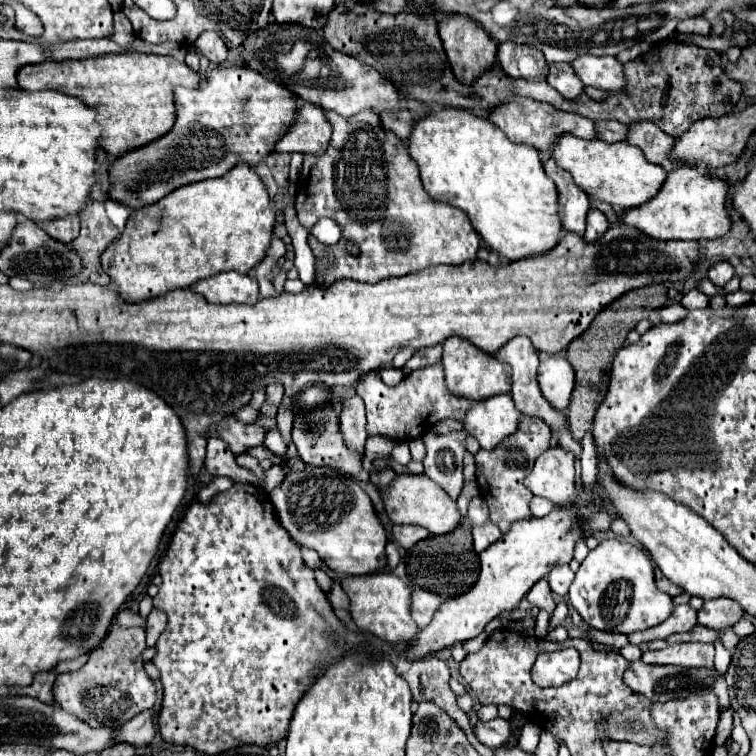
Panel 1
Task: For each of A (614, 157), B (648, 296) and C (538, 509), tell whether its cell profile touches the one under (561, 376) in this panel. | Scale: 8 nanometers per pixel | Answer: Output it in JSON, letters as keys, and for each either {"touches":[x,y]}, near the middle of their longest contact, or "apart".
{"A":"apart","B":{"touches":[568,361]},"C":"apart"}

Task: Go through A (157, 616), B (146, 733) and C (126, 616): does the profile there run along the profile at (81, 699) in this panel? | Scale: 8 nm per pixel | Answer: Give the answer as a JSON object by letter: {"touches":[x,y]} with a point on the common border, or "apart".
{"A":{"touches":[145,637]},"B":{"touches":[133,717]},"C":{"touches":[128,626]}}

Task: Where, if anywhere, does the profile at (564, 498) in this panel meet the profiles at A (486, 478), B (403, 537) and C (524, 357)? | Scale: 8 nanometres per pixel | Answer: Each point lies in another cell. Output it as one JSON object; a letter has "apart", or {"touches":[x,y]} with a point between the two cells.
{"A":{"touches":[529,471]},"B":"apart","C":{"touches":[568,450]}}

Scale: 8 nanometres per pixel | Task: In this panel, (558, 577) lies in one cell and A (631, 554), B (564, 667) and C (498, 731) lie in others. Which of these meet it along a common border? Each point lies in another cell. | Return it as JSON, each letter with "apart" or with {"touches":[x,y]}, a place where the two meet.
{"A":{"touches":[571,583]},"B":"apart","C":"apart"}

